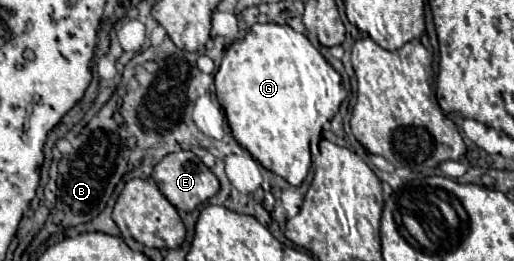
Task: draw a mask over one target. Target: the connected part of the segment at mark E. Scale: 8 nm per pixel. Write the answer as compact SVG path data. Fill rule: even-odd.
M185 150L167 154L161 162L157 162L151 178L155 180L159 190L165 194L165 198L175 208L185 210L185 212L195 210L199 204L203 204L205 200L209 200L211 196L215 196L219 192L219 180L215 178L215 174L193 152L185 152Z

